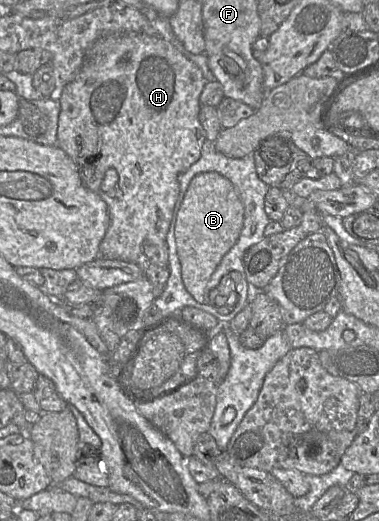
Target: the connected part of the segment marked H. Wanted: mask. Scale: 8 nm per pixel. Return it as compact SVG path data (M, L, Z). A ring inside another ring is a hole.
M119 34L108 35L98 39L87 51L83 66L78 76L72 82L63 86L60 98L61 111L58 120L57 146L61 148L74 162L83 184L91 191L98 193L106 203L109 212L110 223L106 234L99 245L99 256L109 260L121 260L125 262L143 261L142 247L145 241L155 244L166 242L170 227L173 209L178 199L181 176L198 161L202 155L202 149L207 141L205 131L199 120L200 95L207 83L201 69L191 60L183 55L174 45L161 36L145 34ZM85 163L93 165L89 171L88 182L82 177L82 165ZM109 168L116 169L118 182L109 191L102 191L101 184L105 172Z

